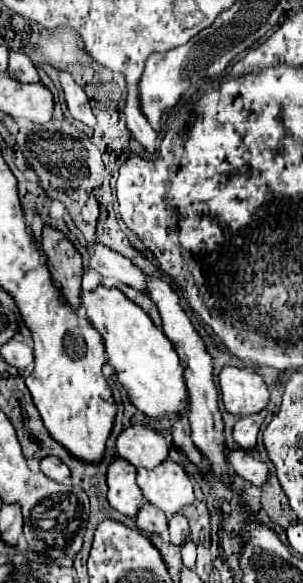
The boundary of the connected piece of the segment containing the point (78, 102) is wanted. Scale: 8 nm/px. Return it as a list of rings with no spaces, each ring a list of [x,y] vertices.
[[[60,72],[60,84],[62,84],[64,98],[66,98],[66,104],[68,104],[68,112],[72,114],[72,118],[76,118],[78,122],[94,128],[96,126],[96,116],[92,114],[92,108],[90,108],[90,102],[86,98],[84,90],[66,72]]]

